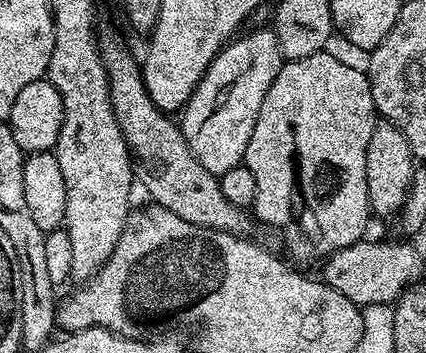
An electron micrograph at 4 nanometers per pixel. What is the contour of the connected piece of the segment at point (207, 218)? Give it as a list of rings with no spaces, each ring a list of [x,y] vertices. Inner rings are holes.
[[[111,34],[102,39],[101,53],[103,66],[107,70],[107,83],[111,93],[111,107],[123,130],[123,140],[137,163],[137,182],[147,189],[150,201],[154,205],[189,220],[201,228],[213,228],[240,236],[250,235],[253,218],[250,213],[225,200],[219,187],[219,179],[210,174],[197,160],[197,156],[187,147],[180,123],[164,111],[158,110],[147,94],[143,83],[143,72],[138,57],[134,58],[119,43],[119,38]],[[140,170],[140,174],[139,174]]]

